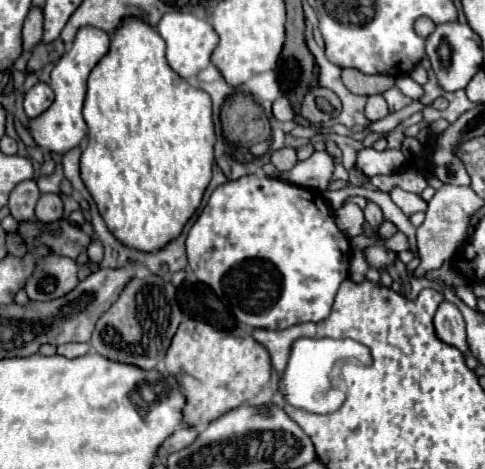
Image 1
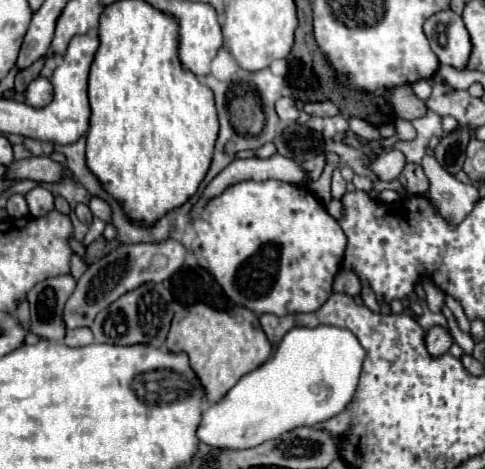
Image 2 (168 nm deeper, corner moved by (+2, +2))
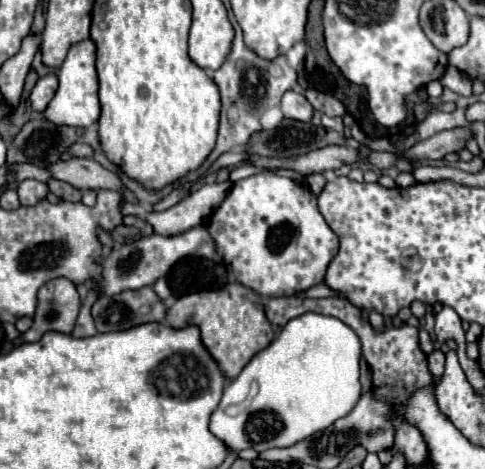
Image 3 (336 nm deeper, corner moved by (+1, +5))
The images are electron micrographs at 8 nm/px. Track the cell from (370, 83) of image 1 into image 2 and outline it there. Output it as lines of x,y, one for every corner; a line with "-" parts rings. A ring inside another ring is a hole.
409,85
395,87
389,93
391,93
391,105
393,105
397,117
413,121
413,119
419,119
427,113
427,105
421,99
415,101
415,93

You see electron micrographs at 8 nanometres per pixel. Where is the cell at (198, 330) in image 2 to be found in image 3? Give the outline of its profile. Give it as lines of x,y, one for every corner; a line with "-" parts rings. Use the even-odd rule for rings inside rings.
232,282
212,292
198,292
178,298
166,314
166,324
176,330
188,326
200,328
202,344
218,362
222,374
228,380
234,380
242,372
246,362
250,362
256,352
264,350
274,340
274,330
266,320
262,306
262,298
254,294
254,290

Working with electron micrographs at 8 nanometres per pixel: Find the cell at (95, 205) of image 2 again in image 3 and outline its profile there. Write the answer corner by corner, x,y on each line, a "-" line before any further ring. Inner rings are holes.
230,180
202,184
200,188
194,188
176,206
162,212
150,212
144,206
132,204
132,202
122,202
120,210
122,214
132,214
146,220
156,234
170,236
170,234
180,234
194,226
200,226
204,218
208,218
220,206
220,202
226,198
230,188
232,188

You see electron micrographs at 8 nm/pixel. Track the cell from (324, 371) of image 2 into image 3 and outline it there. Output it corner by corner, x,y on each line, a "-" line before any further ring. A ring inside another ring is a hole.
302,314
294,320
290,320
282,332
278,334
276,340
270,342
268,348
264,348
262,352
258,352
248,364
246,368
240,372
240,376
234,380
234,382
228,382
228,386
224,388
224,396
218,404
218,408
212,412
210,416
210,432
220,438
230,450
234,452
240,452
244,448
254,448
256,452
262,452
262,450
268,450
268,448
282,448
282,446
292,446
294,442
300,442
302,438
308,438
310,434
318,432
318,430
324,430
326,426
330,426
332,422
336,422
338,418
350,414
350,410
356,406
356,402
360,400
360,366
358,366
358,360
360,360
360,338
354,334
354,330
350,326
346,326
344,322
340,322
338,318
326,318
322,314

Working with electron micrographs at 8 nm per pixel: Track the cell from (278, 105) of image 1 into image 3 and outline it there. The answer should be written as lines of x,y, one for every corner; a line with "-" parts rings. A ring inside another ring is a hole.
288,90
282,96
282,114
286,118
294,118
294,120
300,120
300,122
310,122
312,112
314,112
314,108
304,98
304,94
294,92
294,90

